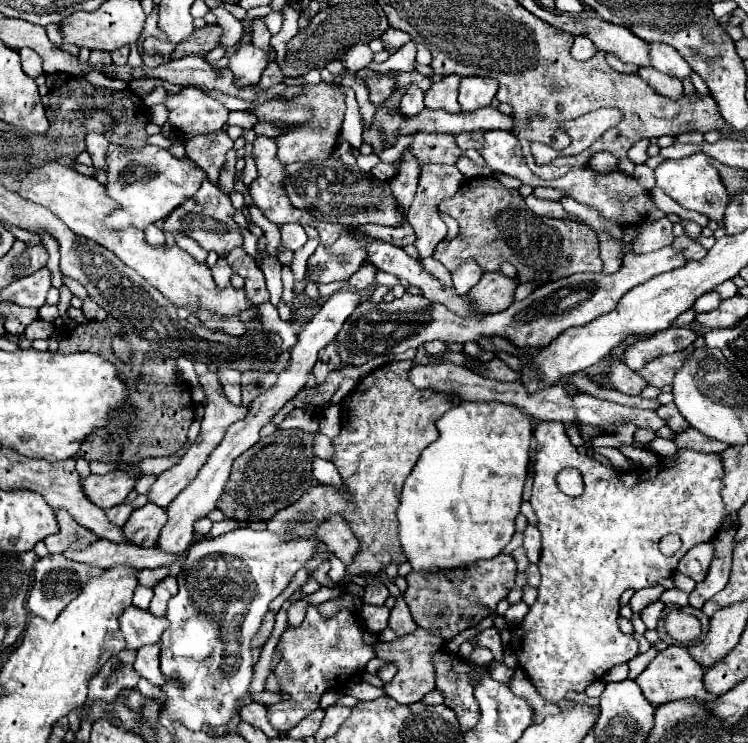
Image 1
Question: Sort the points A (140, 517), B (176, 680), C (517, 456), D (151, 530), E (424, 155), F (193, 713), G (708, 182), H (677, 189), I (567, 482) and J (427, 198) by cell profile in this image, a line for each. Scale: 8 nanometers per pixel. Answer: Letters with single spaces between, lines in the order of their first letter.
A D
B F
C
E
G H
I
J

